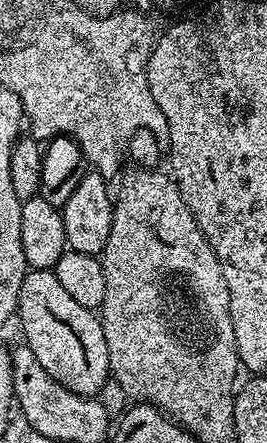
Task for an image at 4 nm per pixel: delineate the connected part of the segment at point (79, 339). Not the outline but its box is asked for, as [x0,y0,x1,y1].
[18,270,109,397]

